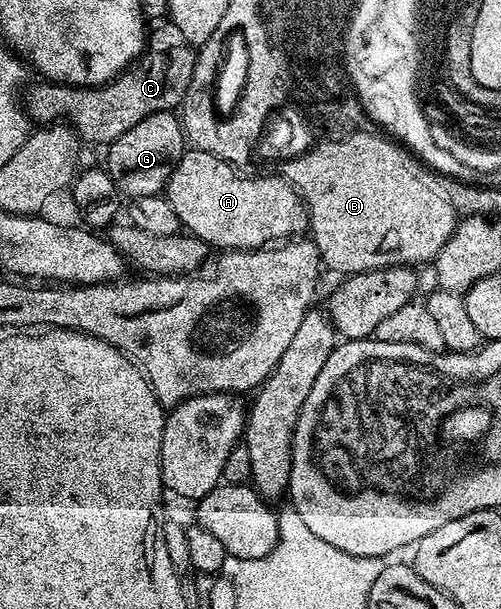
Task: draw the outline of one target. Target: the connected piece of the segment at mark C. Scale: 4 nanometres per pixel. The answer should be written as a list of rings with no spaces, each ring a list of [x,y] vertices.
[[[170,19],[157,20],[154,25],[147,30],[144,52],[108,84],[73,87],[40,83],[44,85],[34,86],[32,94],[22,101],[29,118],[40,127],[65,121],[81,142],[107,147],[118,135],[126,135],[134,123],[142,123],[142,119],[155,113],[179,110],[194,75],[197,50]]]

